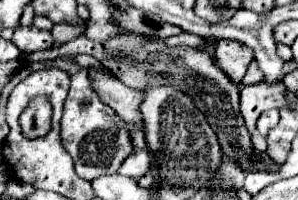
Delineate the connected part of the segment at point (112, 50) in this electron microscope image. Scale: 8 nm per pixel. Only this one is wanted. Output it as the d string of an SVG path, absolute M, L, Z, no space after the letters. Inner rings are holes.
M79 35L75 41L69 41L61 47L23 53L21 63L25 63L25 65L45 63L45 61L53 61L53 59L59 59L65 55L69 57L69 55L77 55L77 53L87 53L87 55L95 57L121 83L125 83L127 87L133 87L133 89L141 89L141 87L145 87L145 83L179 85L181 91L185 91L187 95L193 95L193 101L207 117L209 125L213 127L213 131L219 137L223 155L227 155L233 163L237 163L245 173L247 171L271 171L271 165L263 157L257 157L257 161L255 161L251 135L239 113L239 87L233 87L233 83L229 83L229 79L225 79L225 73L213 63L213 59L205 51L189 51L189 47L185 47L185 49L183 47L181 49L179 47L177 49L137 47L137 43L133 43L133 39L129 39L129 35L111 39L109 43L99 45L99 43L89 43L89 39L85 39L85 35ZM149 53L159 53L159 55L149 55Z

